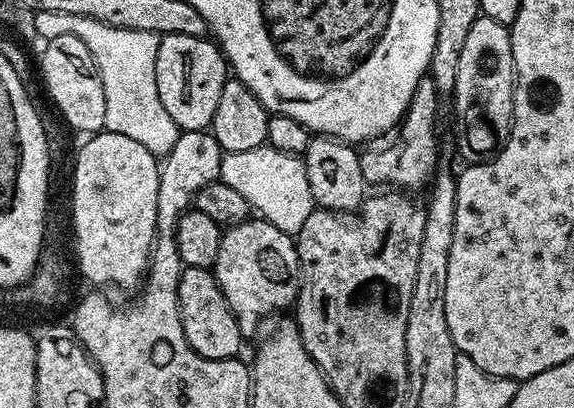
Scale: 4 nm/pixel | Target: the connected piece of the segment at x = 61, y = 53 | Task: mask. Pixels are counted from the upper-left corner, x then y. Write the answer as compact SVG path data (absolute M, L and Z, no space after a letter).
M61 34L61 38L46 41L42 47L43 84L55 103L54 111L59 116L63 115L62 123L67 123L79 132L87 132L86 134L104 131L105 90L101 86L93 54L89 54L89 46L85 46L85 42L81 42L81 38L73 34Z

